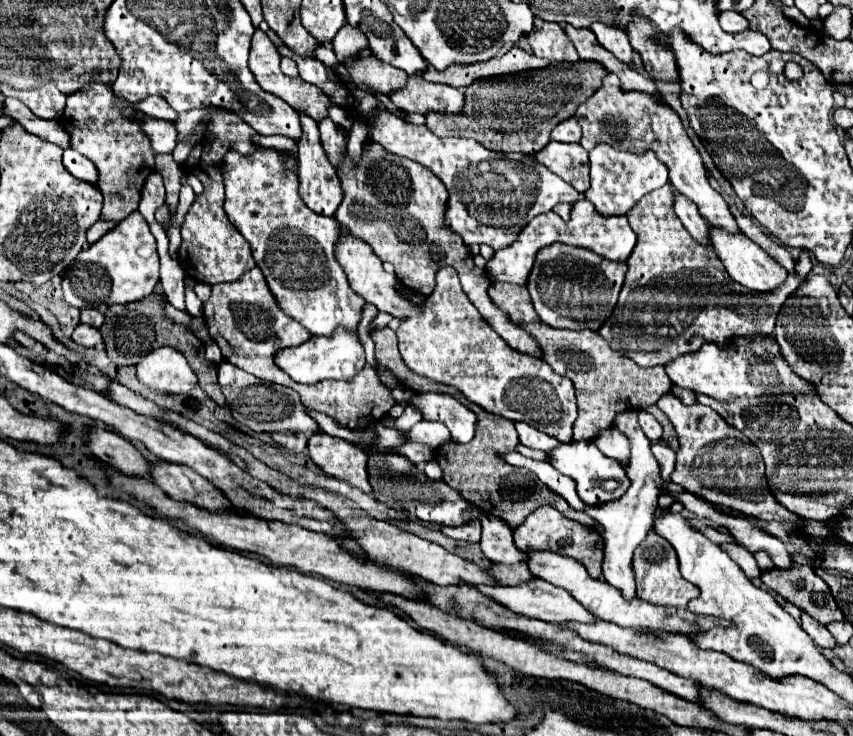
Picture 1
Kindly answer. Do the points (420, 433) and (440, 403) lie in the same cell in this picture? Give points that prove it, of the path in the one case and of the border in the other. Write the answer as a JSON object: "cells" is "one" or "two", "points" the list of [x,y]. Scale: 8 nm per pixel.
{"cells":"two","points":[[423,420],[444,423],[448,427],[449,441]]}

